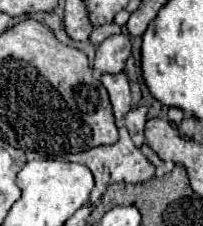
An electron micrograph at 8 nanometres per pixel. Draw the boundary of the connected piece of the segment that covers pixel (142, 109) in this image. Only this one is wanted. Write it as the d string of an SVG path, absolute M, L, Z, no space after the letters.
M137 105L133 107L127 115L125 115L125 125L129 129L129 135L133 139L133 143L137 147L143 145L143 129L145 129L145 121L147 121L147 107L145 105Z

